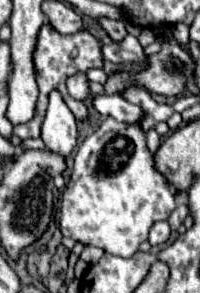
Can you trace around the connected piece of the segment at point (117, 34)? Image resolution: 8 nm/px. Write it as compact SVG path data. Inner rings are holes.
M96 18L96 22L108 32L108 36L112 40L122 40L126 36L126 30L124 30L124 24L118 22L118 20L110 20L110 18Z

